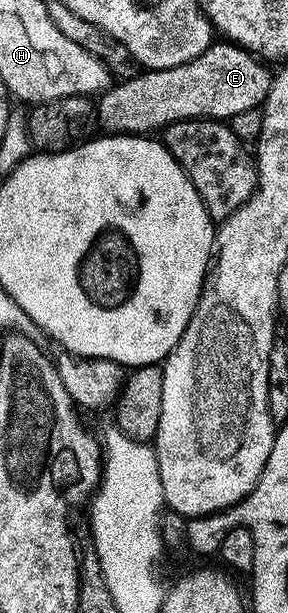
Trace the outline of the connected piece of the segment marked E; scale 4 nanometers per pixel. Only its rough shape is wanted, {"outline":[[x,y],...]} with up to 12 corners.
{"outline":[[230,43],[112,84],[111,135],[258,110],[272,70]]}

